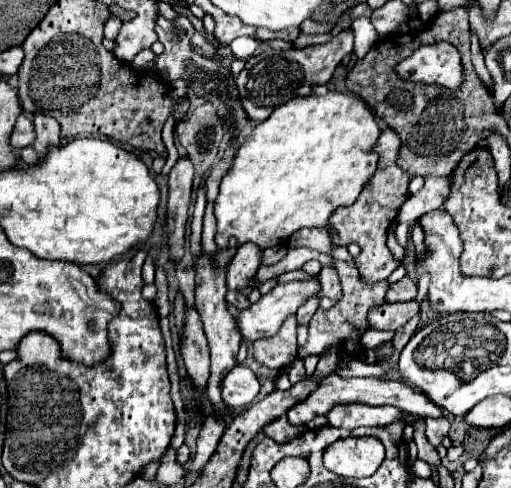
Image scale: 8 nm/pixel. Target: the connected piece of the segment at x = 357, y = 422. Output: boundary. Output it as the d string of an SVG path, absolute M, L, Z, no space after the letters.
M350 403L350 405L334 405L326 419L332 427L342 427L354 431L356 427L372 427L372 425L388 425L394 419L402 419L406 423L414 421L414 415L406 415L404 411L396 411L396 407L370 407L364 403Z

